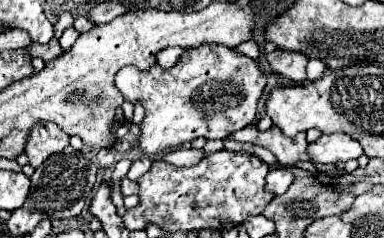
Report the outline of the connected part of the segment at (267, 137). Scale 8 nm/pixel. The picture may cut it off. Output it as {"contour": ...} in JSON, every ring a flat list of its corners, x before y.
{"contour":[[248,125,234,133,231,137,242,143,258,144,268,148,274,156,276,162,282,168,292,168,296,162,306,162,310,160,306,154,306,134,298,134,296,138,284,136,276,126,260,131,256,126]]}

